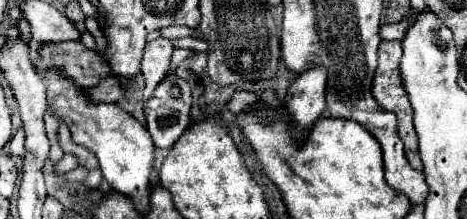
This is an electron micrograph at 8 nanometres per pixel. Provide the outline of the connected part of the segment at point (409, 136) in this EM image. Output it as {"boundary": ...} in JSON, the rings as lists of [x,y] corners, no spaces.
{"boundary":[[[381,41],[379,45],[379,67],[375,71],[375,79],[373,79],[373,97],[377,99],[377,103],[387,109],[393,111],[397,115],[397,131],[399,137],[405,143],[405,153],[409,159],[409,165],[413,169],[423,169],[421,159],[419,159],[419,149],[417,149],[417,133],[413,129],[413,117],[411,117],[411,103],[407,101],[407,91],[403,89],[403,81],[399,81],[399,57],[401,57],[403,49],[401,49],[401,41]]]}

